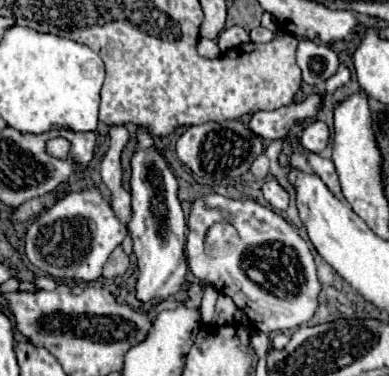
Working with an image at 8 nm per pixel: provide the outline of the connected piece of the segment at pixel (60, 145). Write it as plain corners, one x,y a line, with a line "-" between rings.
54,138
48,142
48,152
52,152
58,158
64,158
68,154
68,150
70,150
70,144
64,138

